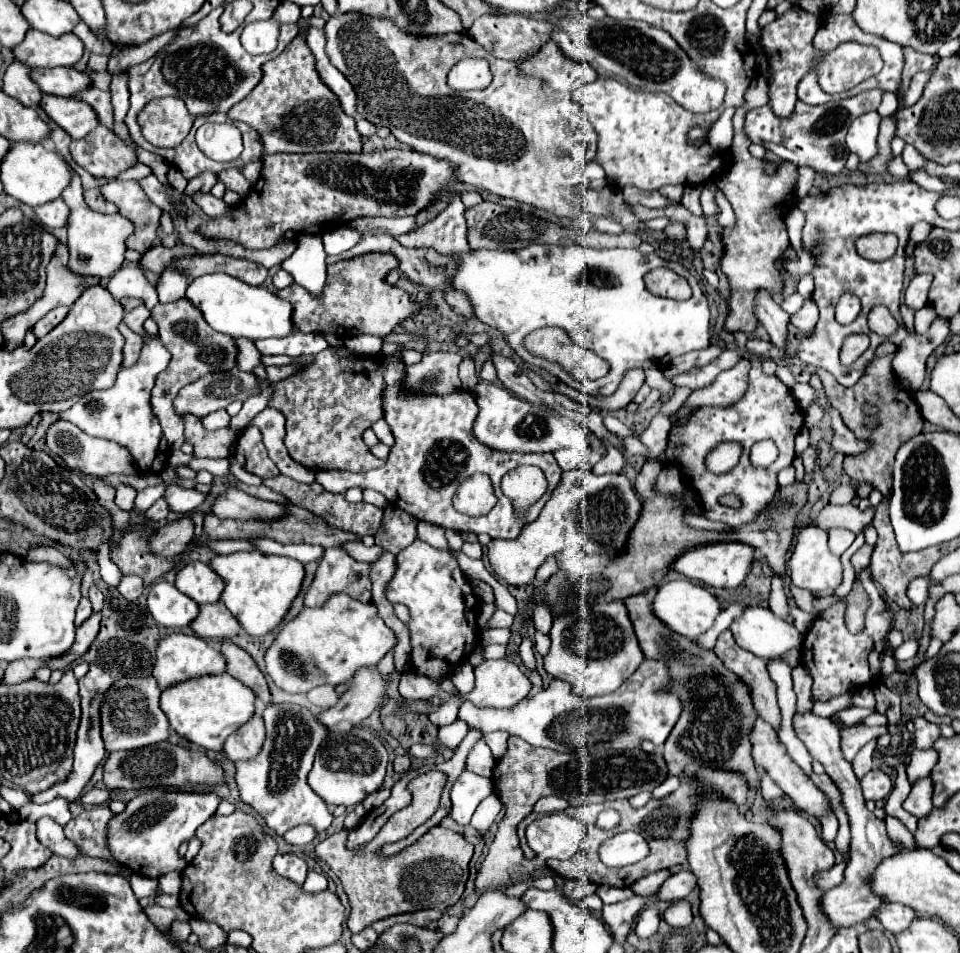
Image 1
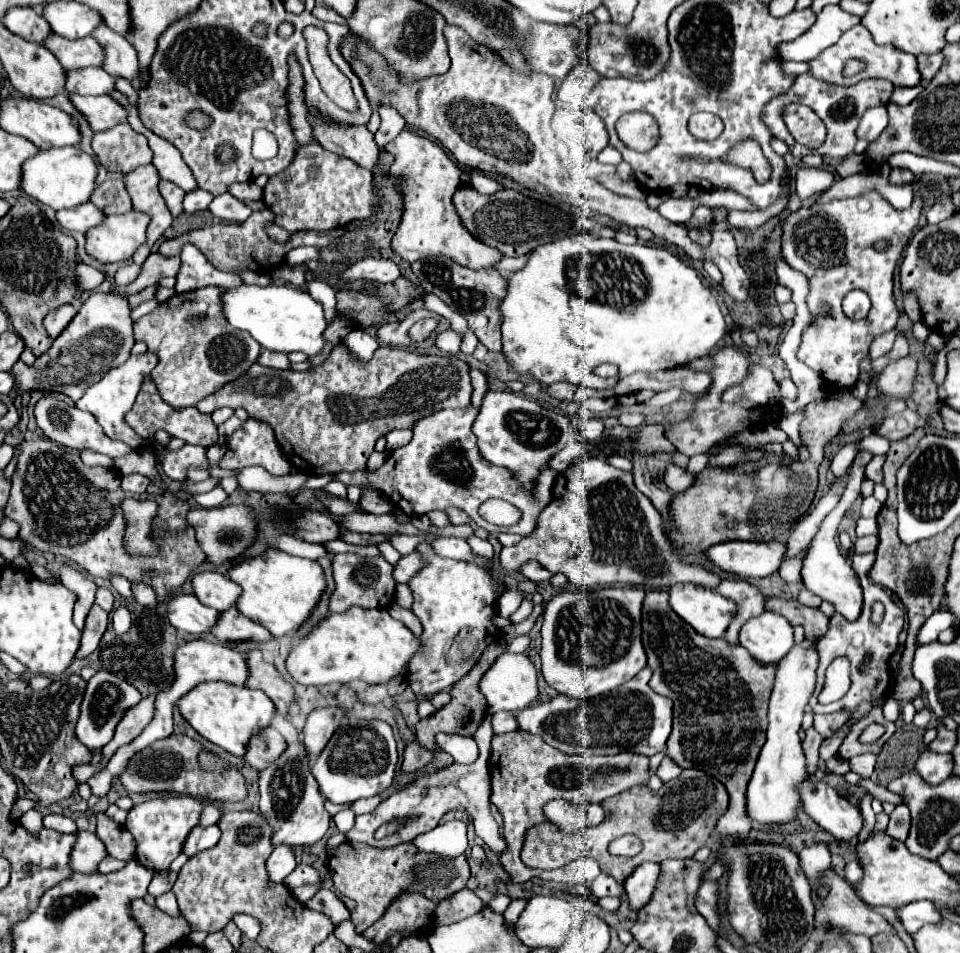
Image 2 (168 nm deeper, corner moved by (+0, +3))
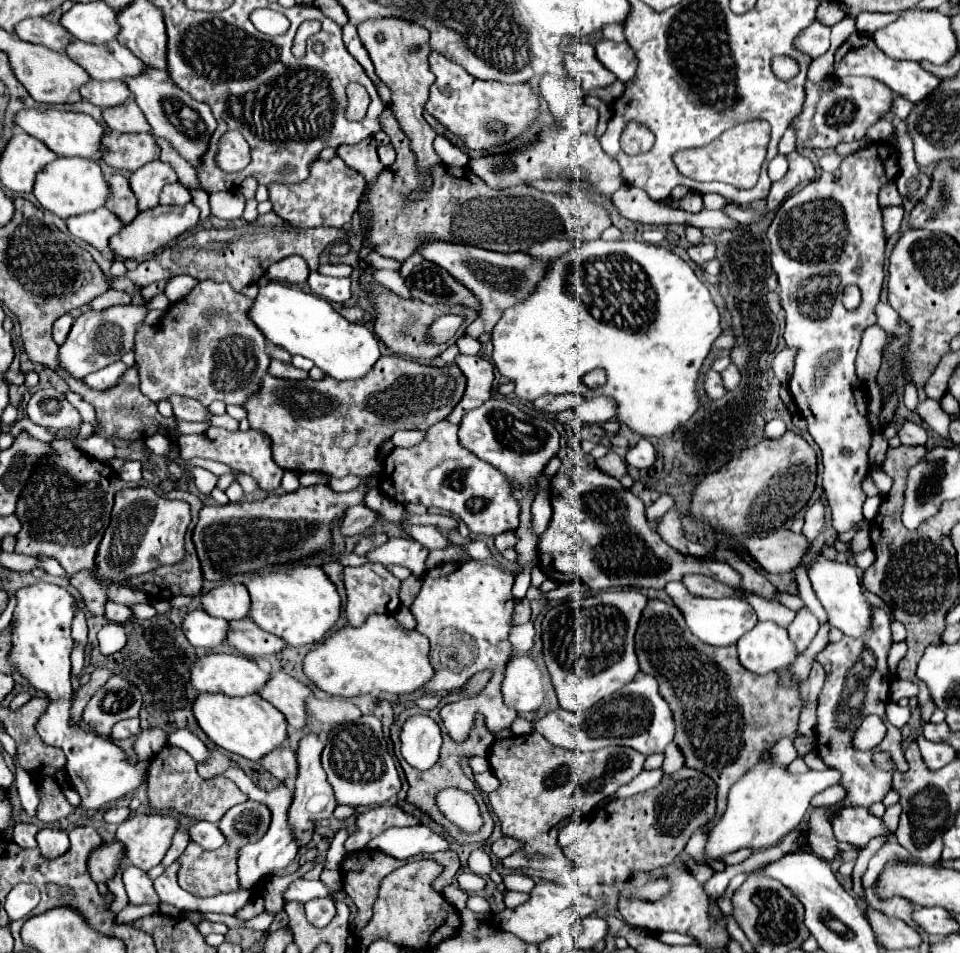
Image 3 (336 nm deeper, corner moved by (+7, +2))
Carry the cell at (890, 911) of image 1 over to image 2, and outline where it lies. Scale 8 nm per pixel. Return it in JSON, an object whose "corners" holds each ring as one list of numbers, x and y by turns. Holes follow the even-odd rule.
{"corners":[[915,901,915,903,907,903,907,905,899,907,897,917,903,923,907,933,915,933,927,923,941,921,937,907,933,903,927,903,927,901]]}

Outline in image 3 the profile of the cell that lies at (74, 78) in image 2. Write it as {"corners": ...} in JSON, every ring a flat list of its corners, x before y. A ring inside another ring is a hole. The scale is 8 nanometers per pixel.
{"corners":[[90,80,80,88,80,94,84,100,104,108,120,106,132,100,132,92,122,80,112,80,112,82,100,82,100,80]]}

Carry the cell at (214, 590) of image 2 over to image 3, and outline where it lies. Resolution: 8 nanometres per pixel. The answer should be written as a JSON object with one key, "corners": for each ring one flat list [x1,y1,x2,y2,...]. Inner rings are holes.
{"corners":[[222,584,202,596,204,610,214,618,242,620,248,616,250,596,244,584]]}

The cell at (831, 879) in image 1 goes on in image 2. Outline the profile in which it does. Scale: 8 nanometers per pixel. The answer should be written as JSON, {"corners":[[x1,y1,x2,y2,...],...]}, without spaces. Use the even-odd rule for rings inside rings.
{"corners":[[849,861,847,865,845,865,845,881,849,881,851,885,853,883,857,883,861,879,861,867,859,867,859,863,857,861]]}

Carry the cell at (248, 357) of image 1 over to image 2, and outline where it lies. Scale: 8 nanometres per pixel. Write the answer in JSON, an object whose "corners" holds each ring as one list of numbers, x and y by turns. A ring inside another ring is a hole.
{"corners":[[261,349,261,355,259,355,257,363,263,365,263,367,273,367,273,369,289,369,287,355,277,353,277,351,263,351]]}

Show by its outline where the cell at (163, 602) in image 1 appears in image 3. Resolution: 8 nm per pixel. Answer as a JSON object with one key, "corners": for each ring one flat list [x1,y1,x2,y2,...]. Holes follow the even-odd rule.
{"corners":[[194,610,184,618,184,634,194,648,216,648,226,644,228,622,212,618,204,610]]}

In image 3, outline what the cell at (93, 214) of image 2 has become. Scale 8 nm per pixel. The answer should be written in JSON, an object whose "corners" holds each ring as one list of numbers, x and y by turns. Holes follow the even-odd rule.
{"corners":[[100,208,96,212,72,216,66,220,66,224,68,224,68,230,76,238,80,238,80,240,88,242,90,246,94,246,96,250,100,250,108,260,118,258,110,248,110,238,116,236,116,232,120,232,120,228,124,228,124,222,110,210]]}

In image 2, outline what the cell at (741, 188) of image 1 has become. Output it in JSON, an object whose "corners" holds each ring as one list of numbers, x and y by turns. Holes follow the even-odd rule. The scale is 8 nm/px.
{"corners":[[747,139,731,149,726,156,726,161,750,169,757,183,765,183,771,175,771,167,767,165,767,159,761,153,759,144,752,139]]}

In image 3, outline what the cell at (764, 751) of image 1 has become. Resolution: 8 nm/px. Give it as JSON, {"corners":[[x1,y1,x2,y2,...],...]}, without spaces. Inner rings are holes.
{"corners":[[866,808,838,810,832,818,832,826,834,826,834,836,838,842,848,842,856,848,864,848,876,836,890,838,892,834,882,822,882,818,876,818]]}

